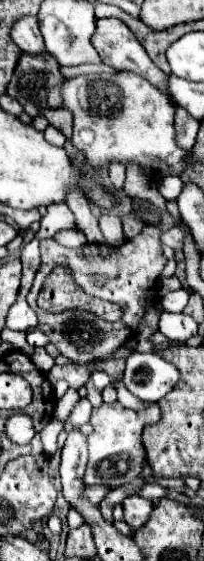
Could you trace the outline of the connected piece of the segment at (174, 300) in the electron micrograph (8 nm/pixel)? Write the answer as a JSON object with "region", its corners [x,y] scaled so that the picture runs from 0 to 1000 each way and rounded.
{"region":[[[873,515],[873,519],[833,519],[804,526],[794,540],[804,540],[804,551],[824,554],[902,554],[912,540],[922,540],[922,519],[912,515]]]}

